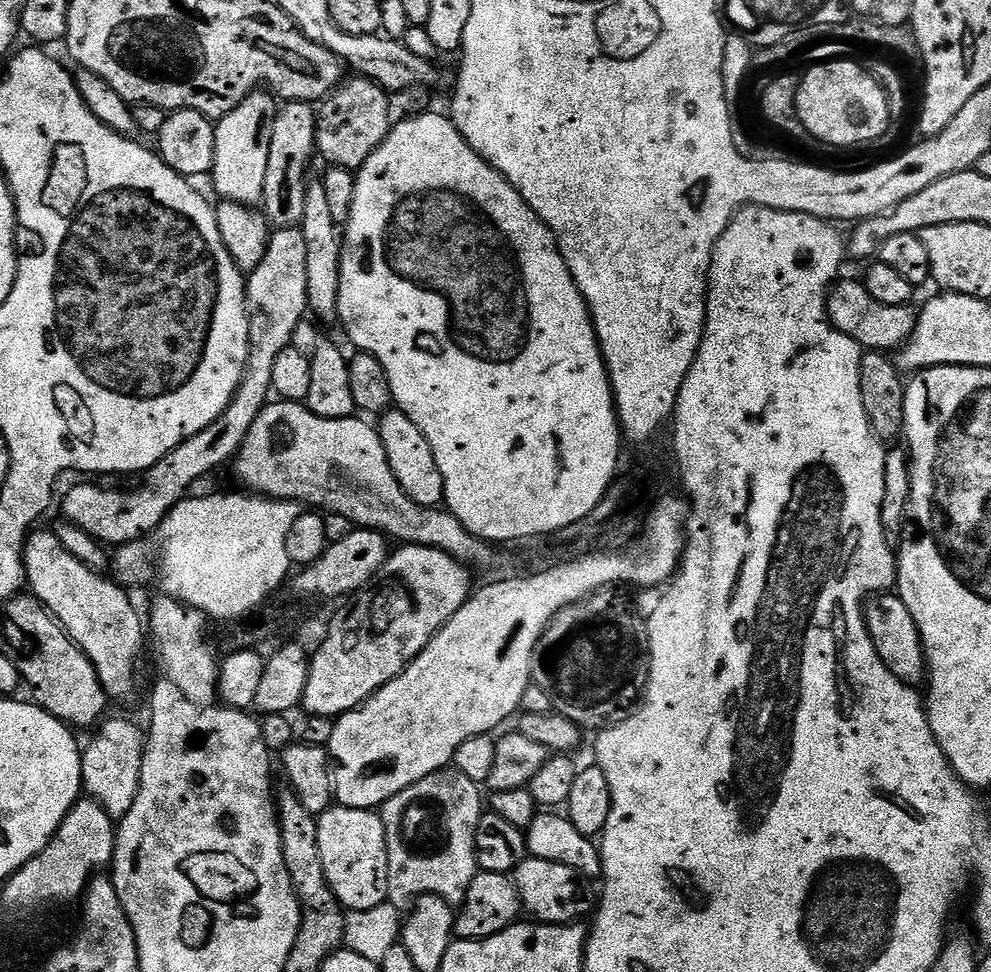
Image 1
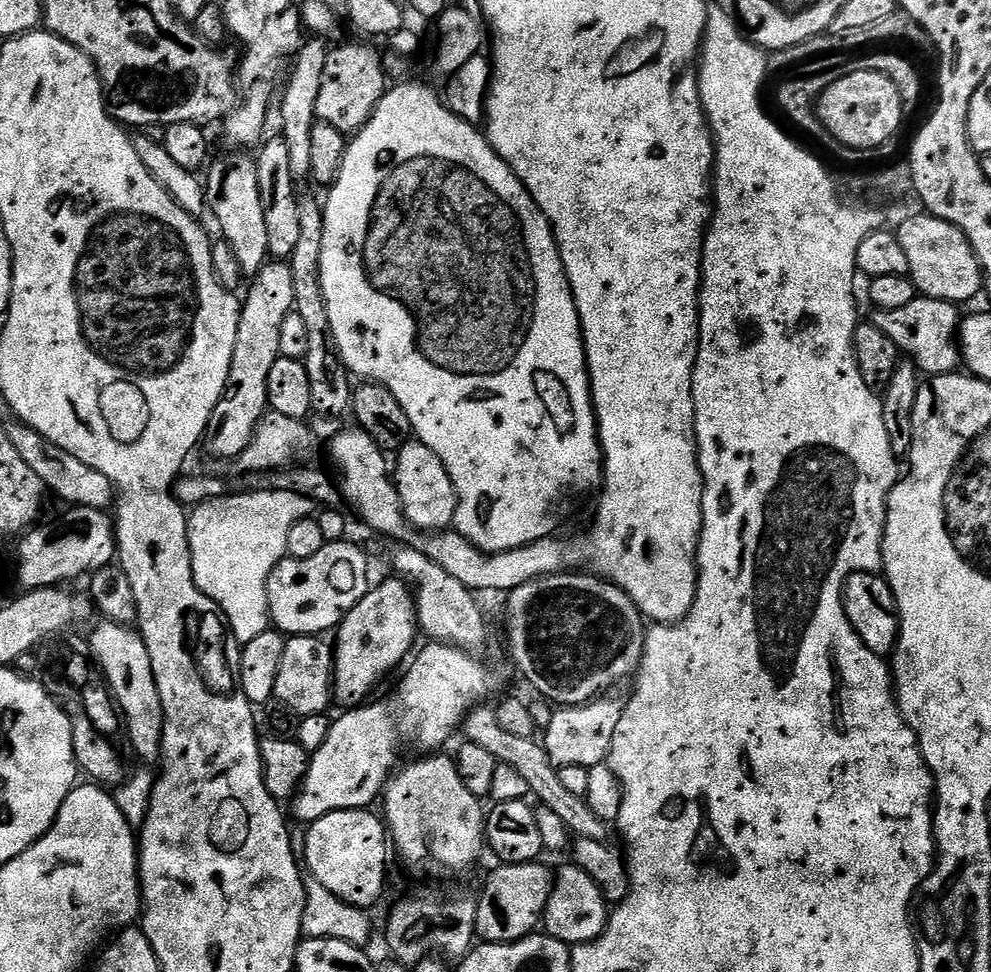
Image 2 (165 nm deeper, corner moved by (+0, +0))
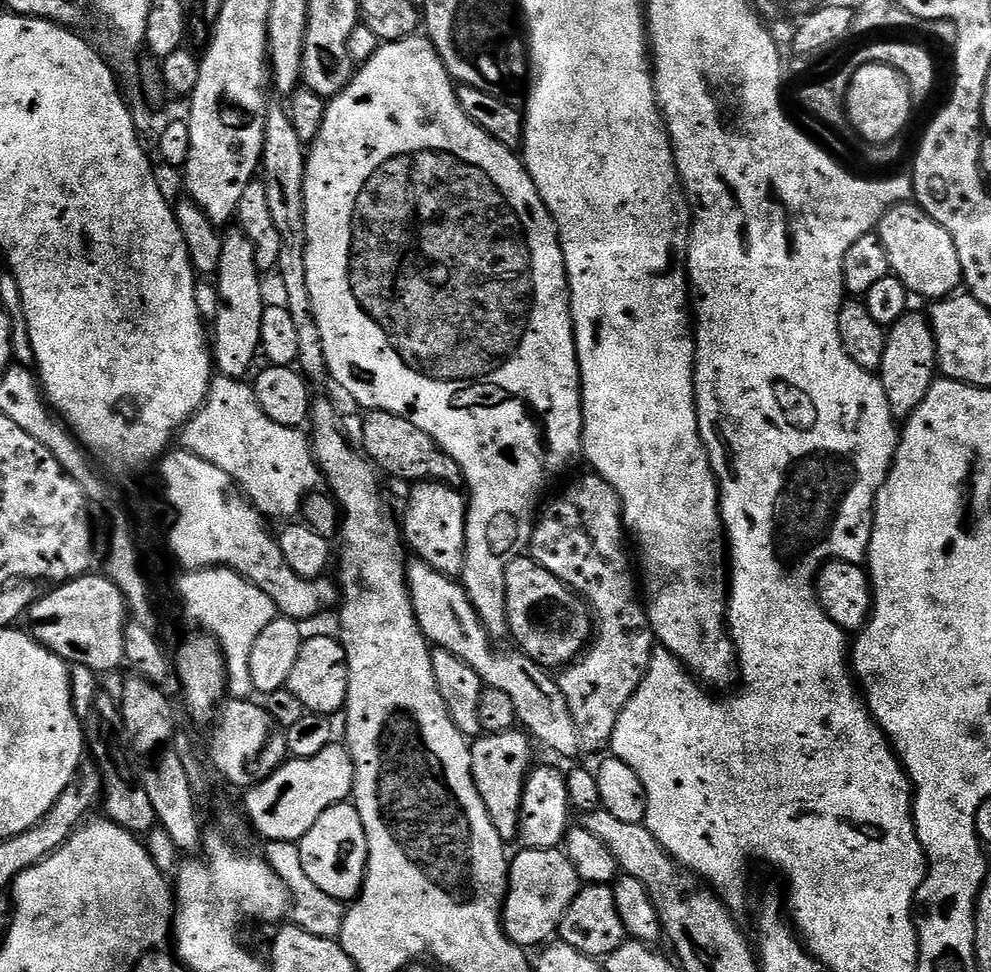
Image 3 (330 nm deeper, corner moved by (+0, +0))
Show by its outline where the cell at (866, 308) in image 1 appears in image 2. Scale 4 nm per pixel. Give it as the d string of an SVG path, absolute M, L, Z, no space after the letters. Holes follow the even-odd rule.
M917 295L910 306L901 306L898 310L873 311L870 320L925 377L951 376L959 369L956 367L962 364L958 339L962 319L960 311L957 305L945 300Z

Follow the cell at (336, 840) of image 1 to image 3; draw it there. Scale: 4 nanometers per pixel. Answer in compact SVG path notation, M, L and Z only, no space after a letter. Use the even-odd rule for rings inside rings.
M355 803L330 806L318 818L318 822L306 830L298 847L306 878L310 878L310 882L314 882L322 894L330 894L330 898L341 902L351 902L359 896L364 888L364 876L368 872L368 843Z

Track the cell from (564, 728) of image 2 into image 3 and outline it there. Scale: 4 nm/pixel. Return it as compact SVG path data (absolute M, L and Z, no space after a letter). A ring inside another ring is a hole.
M587 475L574 481L545 512L543 509L542 515L535 521L530 545L532 559L550 570L550 574L554 574L563 584L579 592L592 613L594 635L588 647L558 676L562 698L566 698L566 706L570 706L580 747L585 753L596 752L599 748L607 749L611 745L614 726L618 726L622 710L631 704L632 695L646 678L648 668L652 665L654 649L658 644L652 634L652 623L648 621L645 601L638 591L637 577L636 580L632 577L632 564L628 561L628 548L624 545L626 529L622 519L620 496L601 476Z

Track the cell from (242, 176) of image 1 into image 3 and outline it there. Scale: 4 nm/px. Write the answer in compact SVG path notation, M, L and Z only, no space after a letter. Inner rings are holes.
M232 226L228 230L229 232L225 231L222 236L222 258L214 273L214 285L220 296L220 308L214 319L216 333L213 331L210 336L210 351L215 371L219 375L244 378L247 377L248 371L250 371L249 373L253 371L252 363L255 362L256 356L258 360L258 353L261 351L262 314L266 307L266 301L264 301L264 288L260 285L262 273L256 262L254 246L250 242L250 238L246 238L246 234L240 231L239 227Z

